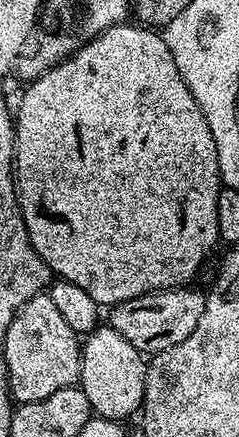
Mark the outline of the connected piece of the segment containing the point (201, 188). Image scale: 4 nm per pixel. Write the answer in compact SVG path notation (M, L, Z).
M138 23L130 24L112 26L80 47L67 61L61 61L35 81L29 82L18 109L16 105L16 192L32 247L40 259L44 259L51 274L76 283L76 287L84 287L84 291L88 291L100 307L113 307L145 293L157 293L159 289L189 286L202 260L209 255L210 248L220 241L216 207L218 190L223 188L223 184L218 176L216 139L212 139L208 119L204 119L204 111L200 111L192 91L188 91L188 83L184 83L180 67L176 67L176 59L172 59L172 51L168 51L161 32Z

